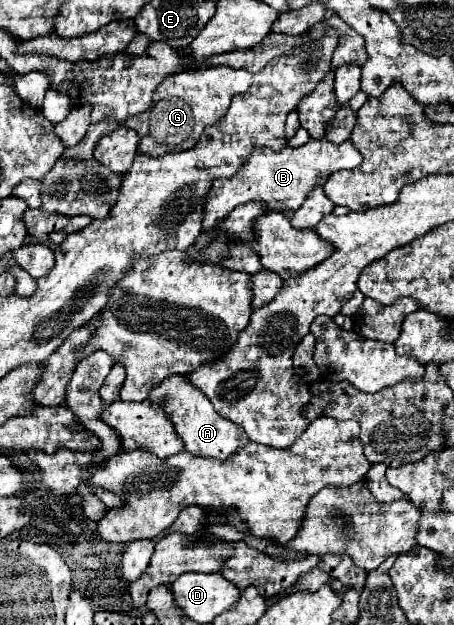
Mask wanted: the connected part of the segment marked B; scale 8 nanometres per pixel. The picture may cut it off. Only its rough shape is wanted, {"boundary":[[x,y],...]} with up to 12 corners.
{"boundary":[[351,141],[253,149],[213,181],[203,229],[237,205],[295,211],[329,173],[355,169]]}

